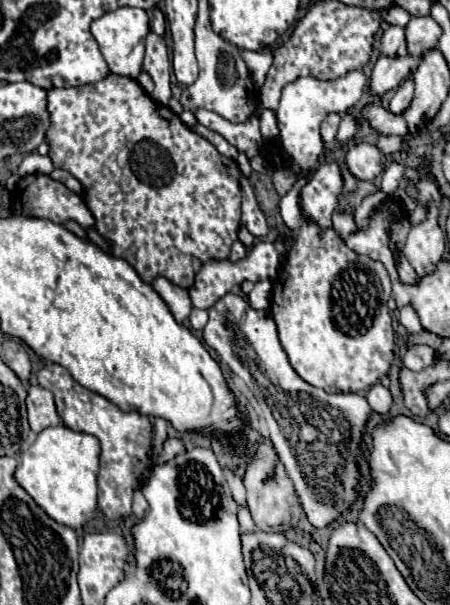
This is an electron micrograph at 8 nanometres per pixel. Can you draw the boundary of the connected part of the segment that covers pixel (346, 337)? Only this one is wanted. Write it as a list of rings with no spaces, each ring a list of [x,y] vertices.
[[[314,222],[304,226],[294,236],[296,244],[290,250],[280,274],[272,282],[270,314],[278,328],[280,344],[296,374],[312,386],[326,392],[362,392],[380,382],[394,360],[394,330],[390,322],[390,310],[386,306],[390,298],[390,278],[384,266],[368,256],[358,256],[344,246],[334,230],[320,234]]]

